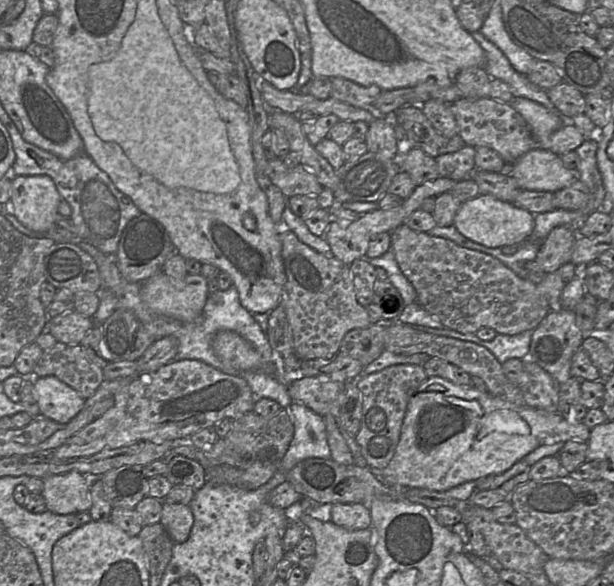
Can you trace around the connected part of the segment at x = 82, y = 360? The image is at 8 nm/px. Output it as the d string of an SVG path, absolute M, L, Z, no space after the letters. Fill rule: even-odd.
M57 341L43 350L33 372L39 377L57 377L84 399L91 397L105 380L103 369L90 360L81 343L71 345Z

